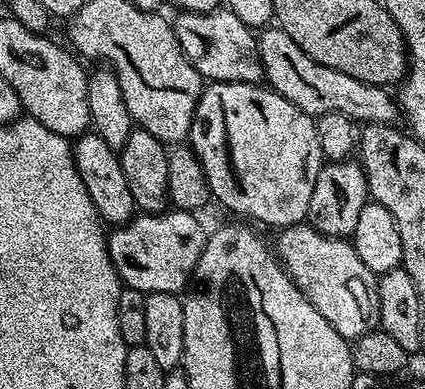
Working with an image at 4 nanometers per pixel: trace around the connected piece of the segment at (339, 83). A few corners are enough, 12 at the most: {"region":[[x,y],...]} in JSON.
{"region":[[278,25],[257,37],[266,85],[312,116],[400,121],[390,89],[325,68]]}

